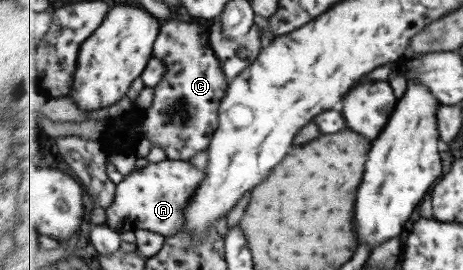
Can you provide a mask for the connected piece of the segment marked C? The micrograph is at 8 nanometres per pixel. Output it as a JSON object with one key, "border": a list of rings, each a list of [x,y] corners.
{"border":[[[176,19],[164,22],[158,40],[154,44],[154,56],[165,63],[167,72],[165,72],[163,82],[154,88],[152,105],[142,112],[133,110],[112,119],[107,131],[114,131],[128,137],[132,123],[134,123],[134,126],[137,127],[134,129],[132,137],[147,139],[151,144],[159,145],[166,152],[167,158],[171,160],[191,160],[195,154],[210,148],[215,131],[217,131],[219,107],[223,98],[229,94],[230,80],[223,72],[222,62],[210,42],[209,28],[205,28],[203,24],[196,23],[194,20]]]}

